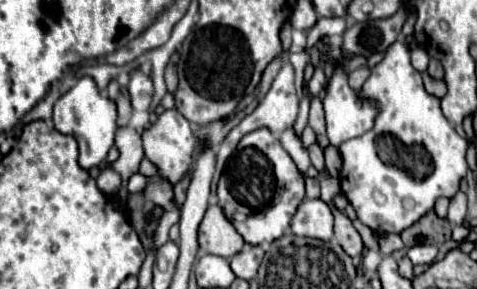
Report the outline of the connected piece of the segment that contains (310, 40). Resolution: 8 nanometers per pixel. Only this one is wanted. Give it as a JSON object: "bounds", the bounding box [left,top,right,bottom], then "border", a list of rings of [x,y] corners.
{"bounds":[307,17,347,51],"border":[[[329,17],[329,19],[319,19],[307,33],[307,51],[321,39],[327,35],[341,35],[347,29],[347,23],[343,17]]]}

